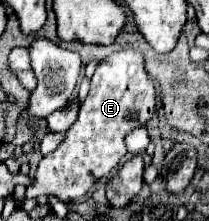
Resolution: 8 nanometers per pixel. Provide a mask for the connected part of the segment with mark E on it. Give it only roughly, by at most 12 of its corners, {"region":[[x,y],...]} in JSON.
{"region":[[111,53],[25,197],[79,201],[155,113],[141,53]]}

